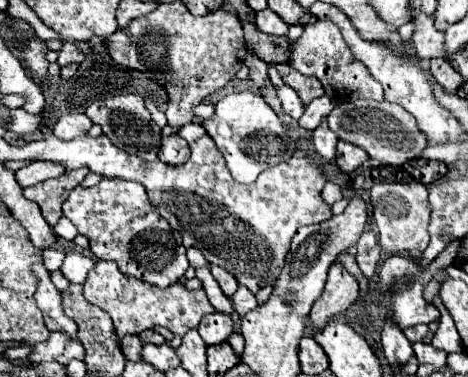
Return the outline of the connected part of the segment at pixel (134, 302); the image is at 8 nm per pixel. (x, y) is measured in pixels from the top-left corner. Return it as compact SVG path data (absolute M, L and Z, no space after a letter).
M98 260L94 264L94 268L88 272L86 282L82 284L82 294L84 294L84 298L88 298L90 304L94 304L110 314L118 342L126 334L140 334L140 332L156 328L156 326L164 326L170 332L184 336L188 330L198 328L200 320L206 314L214 312L204 290L188 290L182 282L176 282L170 288L160 290L158 286L140 282L138 278L130 278L130 276L122 274L116 268L116 264L110 260Z

